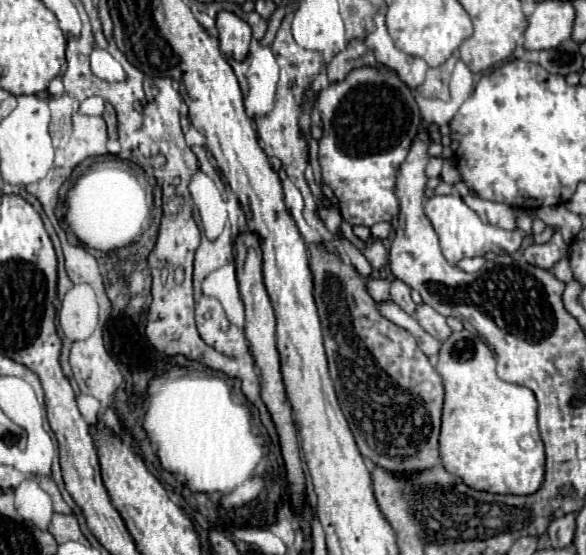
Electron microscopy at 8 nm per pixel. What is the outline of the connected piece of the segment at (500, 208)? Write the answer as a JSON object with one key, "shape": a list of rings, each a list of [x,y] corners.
{"shape":[[[456,182],[454,184],[454,192],[460,194],[464,198],[464,202],[488,224],[492,226],[500,226],[504,230],[516,230],[514,224],[514,214],[512,208],[500,202],[490,202],[490,200],[482,200],[482,198],[474,198],[468,194],[468,186],[464,182]]]}

